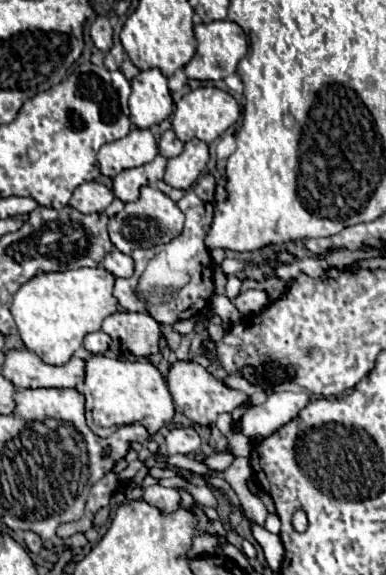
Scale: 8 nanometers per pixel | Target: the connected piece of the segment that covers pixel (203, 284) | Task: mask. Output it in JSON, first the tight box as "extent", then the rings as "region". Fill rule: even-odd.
{"extent":[115,174,215,324],"region":[[[203,174],[193,188],[189,188],[185,192],[185,196],[177,202],[179,208],[183,208],[183,214],[185,214],[185,228],[183,228],[183,234],[179,238],[175,238],[171,244],[163,244],[163,246],[155,246],[153,250],[137,250],[133,252],[133,260],[135,260],[135,274],[133,278],[129,280],[117,280],[115,282],[115,298],[119,300],[119,304],[127,310],[127,312],[147,312],[151,314],[157,322],[163,322],[163,324],[175,324],[177,320],[185,320],[185,318],[191,318],[195,314],[199,314],[211,294],[213,294],[213,272],[211,272],[211,258],[209,258],[209,252],[205,248],[205,234],[209,230],[209,224],[213,220],[213,206],[215,206],[215,178],[211,174]],[[159,252],[165,252],[167,254],[167,260],[171,262],[171,266],[179,266],[181,270],[187,270],[187,274],[191,274],[191,282],[187,286],[183,286],[183,290],[179,290],[179,294],[171,300],[171,302],[163,302],[163,306],[147,306],[147,302],[137,302],[137,294],[135,294],[135,286],[139,282],[139,274],[143,274],[143,266],[147,266],[147,262],[159,254]]]}

